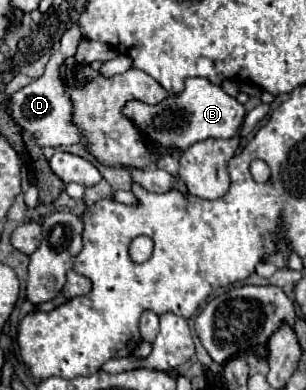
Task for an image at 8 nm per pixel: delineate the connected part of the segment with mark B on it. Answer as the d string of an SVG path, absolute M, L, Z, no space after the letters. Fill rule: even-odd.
M190 77L186 79L182 93L170 95L156 105L146 105L142 101L128 101L122 107L122 113L128 113L128 117L136 123L136 129L140 131L144 143L156 145L160 153L170 153L180 157L188 147L192 147L198 141L206 141L212 137L214 139L234 137L244 119L244 105L240 105L234 97L224 93L220 85L214 85L212 81L202 77ZM172 111L188 113L188 119L176 129L166 127L166 123L172 119Z

